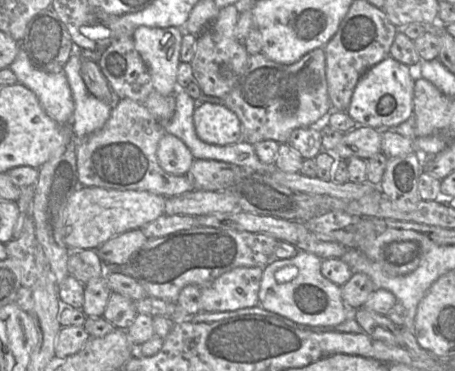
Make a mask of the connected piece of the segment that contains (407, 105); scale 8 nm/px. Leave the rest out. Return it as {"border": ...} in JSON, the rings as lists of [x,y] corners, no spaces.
{"border":[[[388,55],[361,76],[346,112],[357,125],[366,125],[372,128],[397,126],[413,116],[415,78],[414,68]]]}

